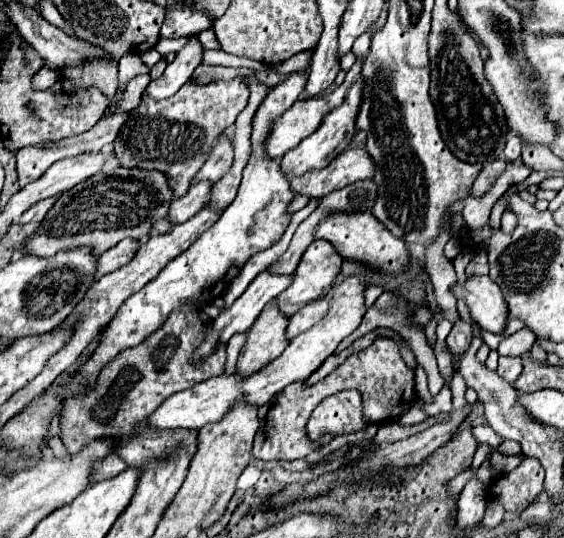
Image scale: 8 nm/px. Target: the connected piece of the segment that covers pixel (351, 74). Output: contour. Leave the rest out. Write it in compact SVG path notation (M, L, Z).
M357 57L356 62L347 72L342 86L338 86L334 92L320 94L320 96L306 98L306 100L296 100L296 102L294 102L294 106L292 106L292 108L282 116L282 118L278 118L278 120L274 122L274 126L272 126L272 134L270 134L270 138L268 138L268 146L266 146L268 154L272 154L274 158L282 158L288 150L292 150L294 146L298 146L304 138L308 138L310 134L314 134L314 132L320 128L320 124L322 124L322 120L326 118L326 114L328 114L328 112L332 112L336 106L340 106L340 104L344 102L344 98L346 98L346 90L351 88L353 79L356 75L361 73L361 62L361 58Z

